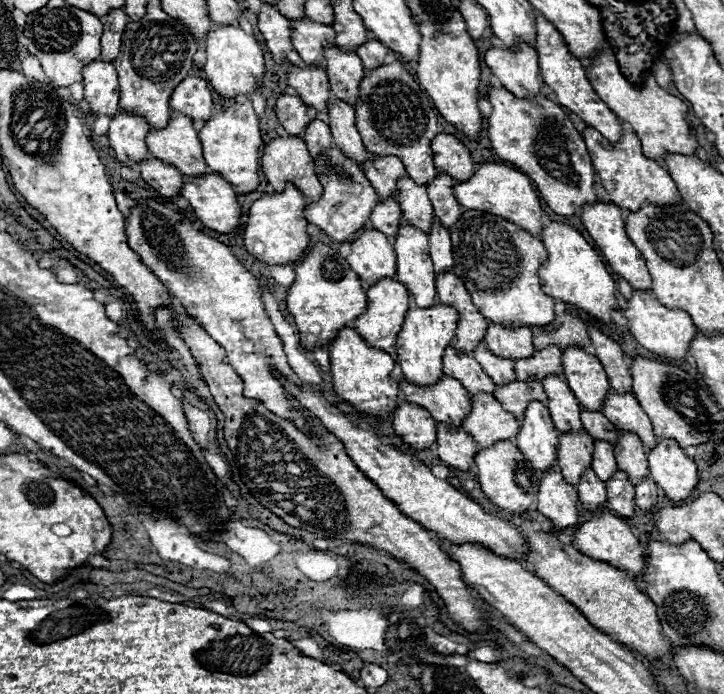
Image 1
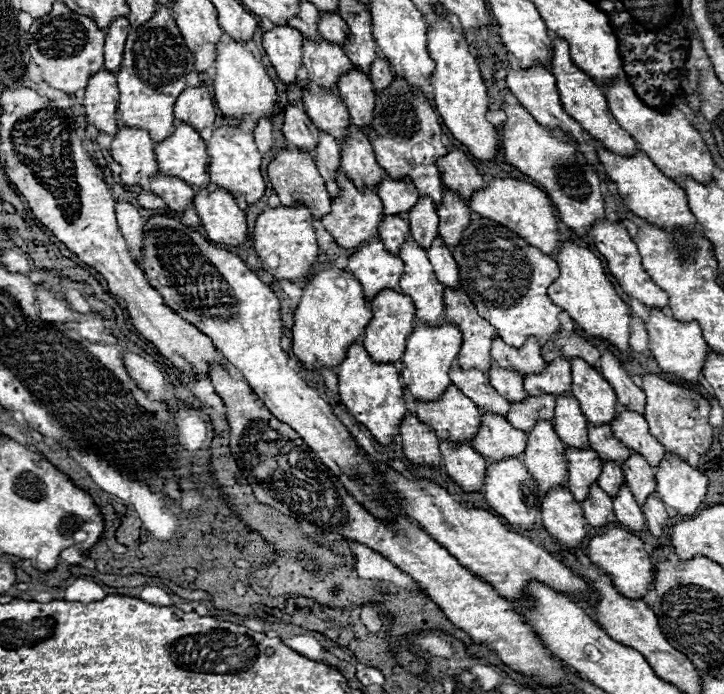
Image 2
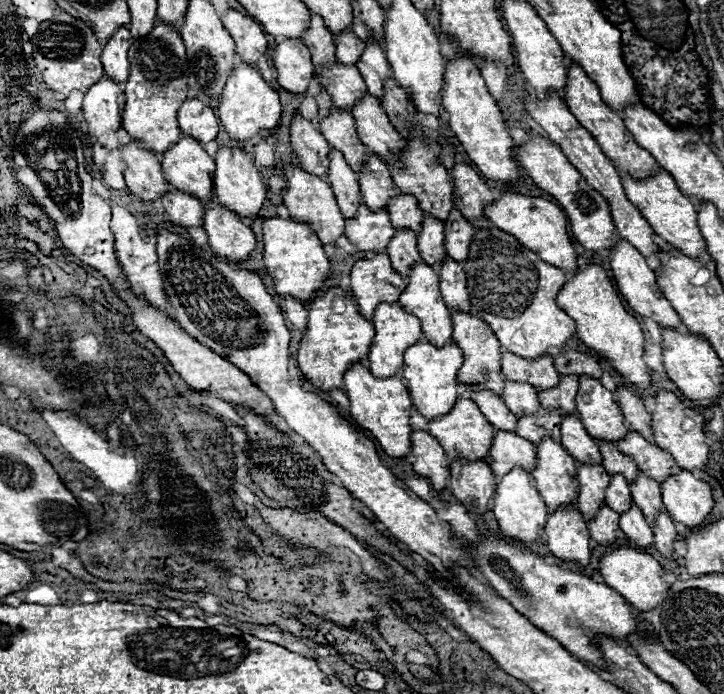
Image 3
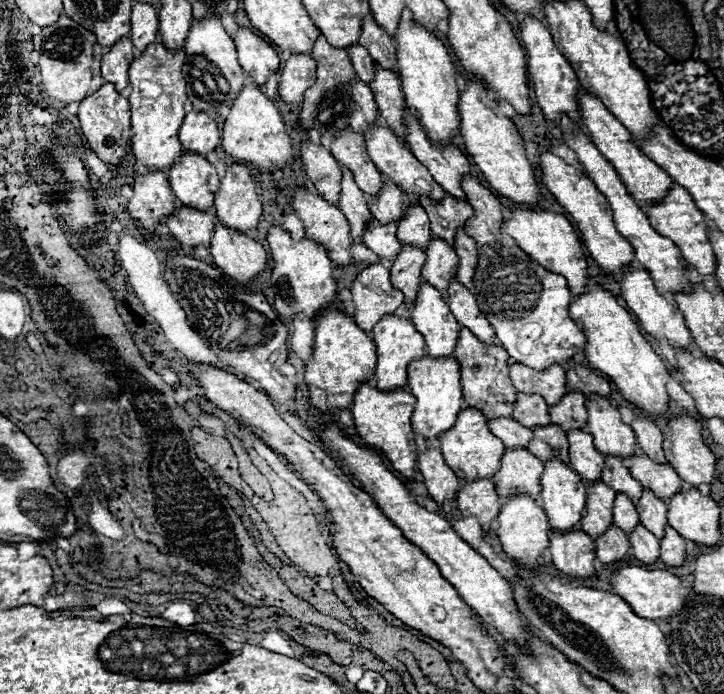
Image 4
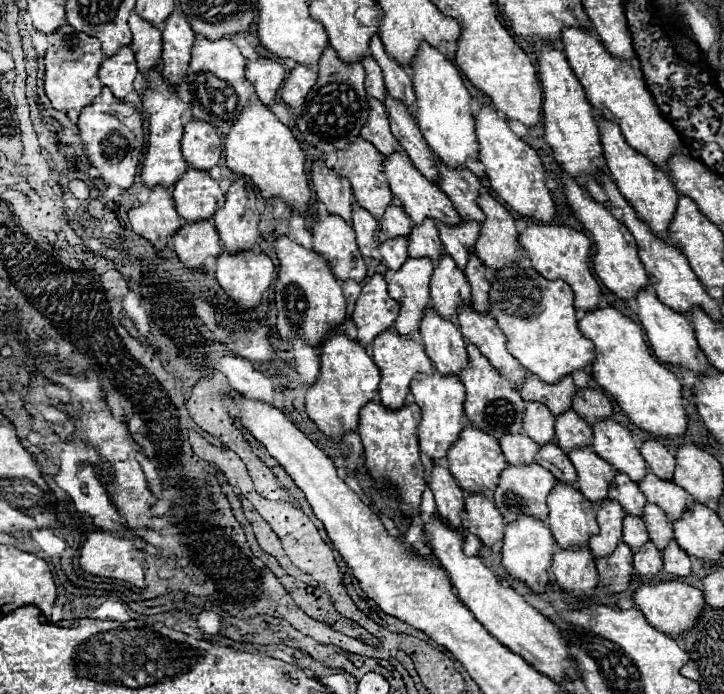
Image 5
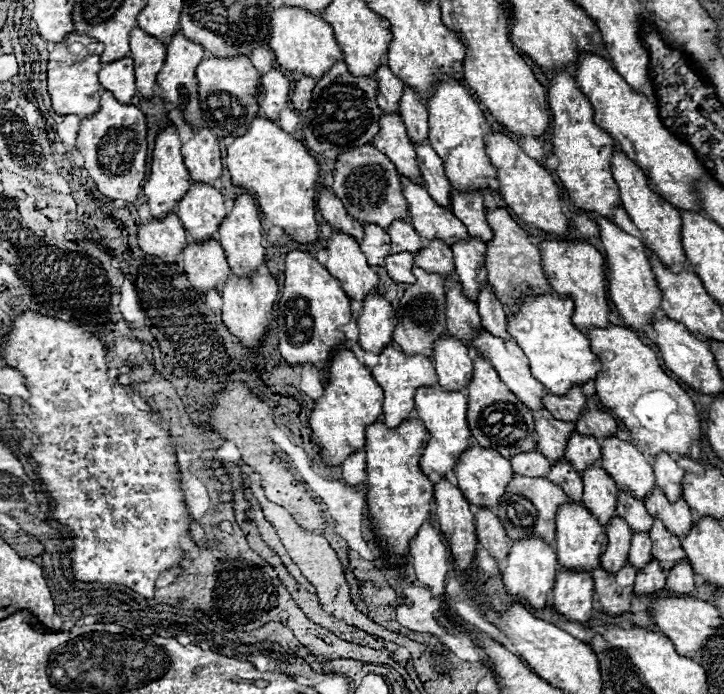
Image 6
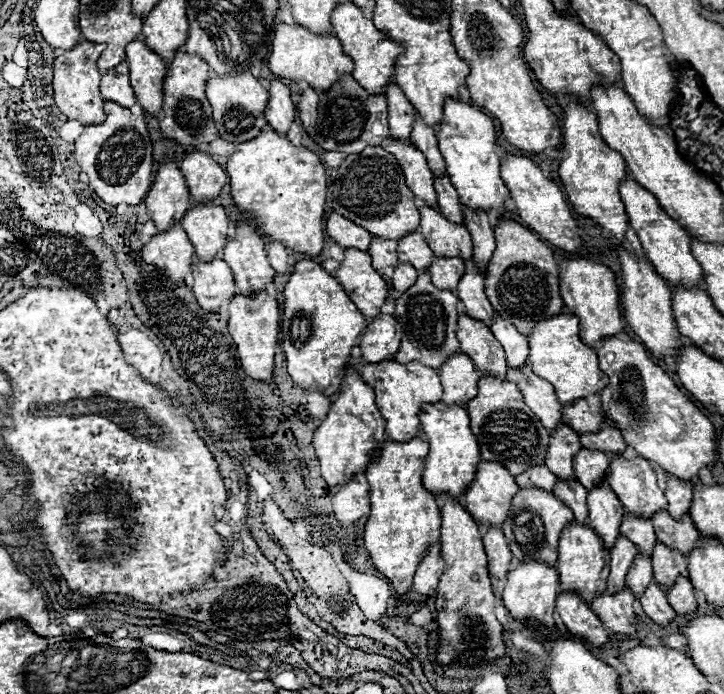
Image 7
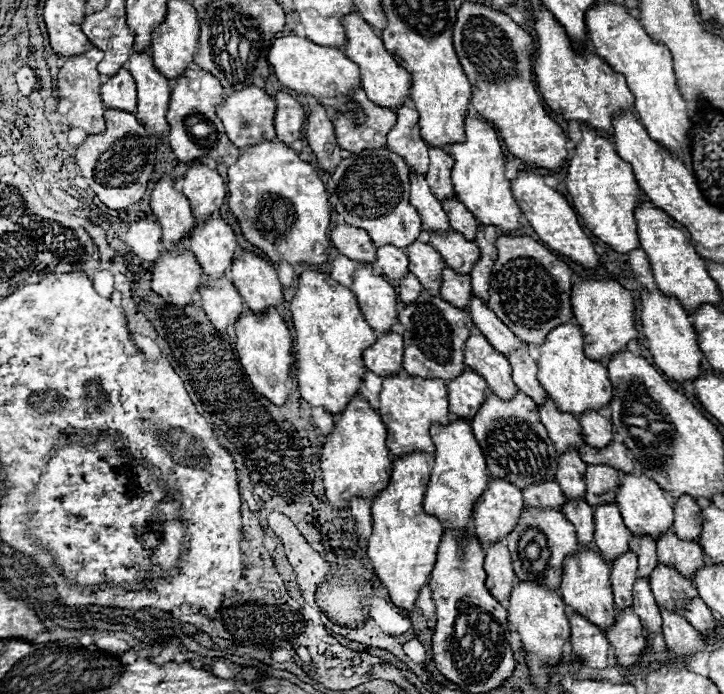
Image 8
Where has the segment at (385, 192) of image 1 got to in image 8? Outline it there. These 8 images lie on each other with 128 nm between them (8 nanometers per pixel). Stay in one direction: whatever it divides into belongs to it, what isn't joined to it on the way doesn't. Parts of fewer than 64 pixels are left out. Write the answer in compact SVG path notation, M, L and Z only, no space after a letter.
M444 268L440 296L444 300L450 300L456 308L468 310L468 306L470 306L468 302L470 302L470 296L472 296L470 276L462 276L462 274L456 274L452 268Z

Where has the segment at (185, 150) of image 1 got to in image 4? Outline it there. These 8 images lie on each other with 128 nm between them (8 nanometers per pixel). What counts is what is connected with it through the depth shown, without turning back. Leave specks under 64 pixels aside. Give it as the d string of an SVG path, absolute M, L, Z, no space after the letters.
M184 152L168 172L170 188L182 206L208 210L214 206L214 192L218 192L216 168L198 154Z

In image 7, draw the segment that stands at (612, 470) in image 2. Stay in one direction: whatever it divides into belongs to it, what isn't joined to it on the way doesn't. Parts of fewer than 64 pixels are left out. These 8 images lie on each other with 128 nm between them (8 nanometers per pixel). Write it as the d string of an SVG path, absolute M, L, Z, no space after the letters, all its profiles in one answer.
M636 554L634 564L630 566L628 574L626 574L626 586L630 588L630 592L634 594L634 598L638 600L638 596L642 596L646 584L650 584L652 580L652 564L646 556Z

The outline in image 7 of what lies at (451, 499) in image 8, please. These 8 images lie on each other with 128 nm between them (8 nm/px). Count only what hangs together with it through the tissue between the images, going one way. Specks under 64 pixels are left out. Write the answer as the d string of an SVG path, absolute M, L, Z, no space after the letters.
M438 402L438 404L422 406L420 420L430 444L430 452L428 452L426 468L422 476L424 488L432 496L448 494L458 500L474 480L474 472L478 472L478 462L480 462L480 448L470 430L468 412L462 406L446 406Z

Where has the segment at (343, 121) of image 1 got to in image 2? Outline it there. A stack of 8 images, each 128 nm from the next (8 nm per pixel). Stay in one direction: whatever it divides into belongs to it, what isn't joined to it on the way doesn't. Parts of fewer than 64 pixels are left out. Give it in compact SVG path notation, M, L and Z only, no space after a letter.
M350 124L348 130L350 134L342 146L342 172L346 172L346 176L358 184L358 188L376 190L380 180L386 178L386 172L378 166L370 140L358 132L354 124Z

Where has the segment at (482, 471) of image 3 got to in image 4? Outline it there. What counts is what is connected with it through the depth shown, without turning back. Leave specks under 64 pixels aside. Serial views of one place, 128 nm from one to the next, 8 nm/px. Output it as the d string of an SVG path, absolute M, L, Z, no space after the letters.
M492 480L464 482L462 490L458 492L456 504L458 504L458 510L462 516L478 518L478 522L486 534L490 532L490 526L498 518L498 512L502 508L500 496L496 494Z

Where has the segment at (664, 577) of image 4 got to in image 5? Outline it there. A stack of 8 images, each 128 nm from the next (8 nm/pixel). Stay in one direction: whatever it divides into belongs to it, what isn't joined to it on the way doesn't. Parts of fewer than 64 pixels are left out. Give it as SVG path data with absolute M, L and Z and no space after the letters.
M660 582L654 586L640 586L634 594L634 604L640 612L644 612L650 626L658 628L660 632L666 632L670 638L682 636L686 628L694 626L694 620L698 620L698 612L706 606L702 590L682 584L682 582Z

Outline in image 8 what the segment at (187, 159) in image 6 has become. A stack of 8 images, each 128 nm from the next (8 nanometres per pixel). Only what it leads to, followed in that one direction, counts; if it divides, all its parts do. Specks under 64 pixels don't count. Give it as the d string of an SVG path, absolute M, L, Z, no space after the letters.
M194 164L184 176L184 196L190 200L194 218L206 220L206 216L220 210L226 196L226 186L216 170Z

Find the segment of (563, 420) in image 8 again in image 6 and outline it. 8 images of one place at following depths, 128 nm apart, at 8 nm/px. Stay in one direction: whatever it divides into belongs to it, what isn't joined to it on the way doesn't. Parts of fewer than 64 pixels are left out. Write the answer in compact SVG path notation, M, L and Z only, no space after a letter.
M480 332L474 338L474 348L484 354L486 360L496 368L502 382L530 408L538 410L544 408L544 394L546 388L534 380L530 374L530 364L526 360L526 354L518 348L516 342L500 340L488 332Z

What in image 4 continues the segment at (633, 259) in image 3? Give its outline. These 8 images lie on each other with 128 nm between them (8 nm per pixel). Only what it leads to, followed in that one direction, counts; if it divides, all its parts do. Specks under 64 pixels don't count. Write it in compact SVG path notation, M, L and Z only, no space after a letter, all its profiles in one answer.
M626 268L626 272L622 274L622 296L624 296L626 304L630 306L630 310L636 314L638 324L650 336L654 336L656 340L660 340L660 338L668 340L668 344L672 348L686 348L686 350L690 350L690 346L692 346L692 340L690 340L692 334L686 328L682 312L678 308L674 308L664 296L660 296L656 292L656 286L654 286L654 282L652 282L652 278L650 278L650 274L646 270Z

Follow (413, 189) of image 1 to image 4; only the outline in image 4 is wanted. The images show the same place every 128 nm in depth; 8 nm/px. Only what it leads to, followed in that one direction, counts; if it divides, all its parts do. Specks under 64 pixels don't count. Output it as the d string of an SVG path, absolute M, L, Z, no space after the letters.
M432 238L430 246L426 248L426 264L422 268L422 280L428 284L434 284L440 292L446 292L450 286L450 280L456 276L458 268L458 256L456 252L438 238Z

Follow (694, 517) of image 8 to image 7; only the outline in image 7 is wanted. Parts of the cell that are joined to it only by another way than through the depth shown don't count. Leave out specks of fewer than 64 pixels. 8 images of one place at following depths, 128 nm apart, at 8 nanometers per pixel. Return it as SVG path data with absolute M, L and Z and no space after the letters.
M668 478L668 488L666 488L666 498L668 498L668 512L676 520L682 520L690 512L692 504L692 484L686 484L676 478Z

